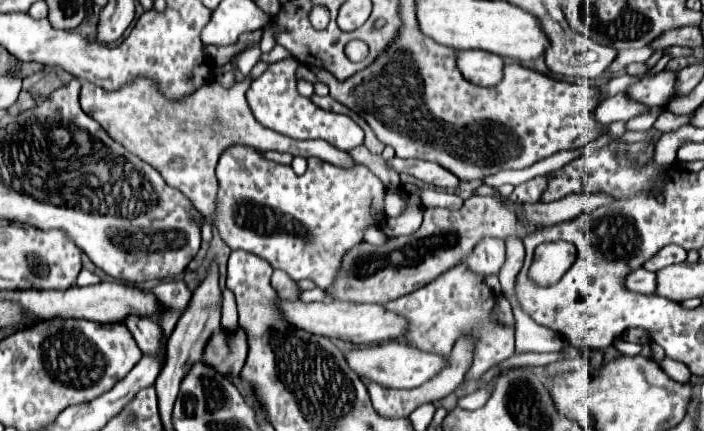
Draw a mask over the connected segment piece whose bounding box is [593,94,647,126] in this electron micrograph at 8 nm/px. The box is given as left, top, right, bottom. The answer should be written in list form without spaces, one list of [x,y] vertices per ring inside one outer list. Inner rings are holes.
[[[617,94],[617,96],[613,96],[613,98],[607,98],[607,100],[603,100],[597,108],[595,108],[595,112],[593,112],[593,116],[595,116],[595,122],[597,124],[601,124],[601,126],[605,126],[605,124],[613,124],[613,122],[627,122],[627,120],[631,120],[633,116],[637,116],[637,114],[641,114],[641,112],[645,112],[647,108],[645,106],[641,106],[641,104],[633,104],[631,100],[627,100],[627,98],[623,98],[621,94]]]

